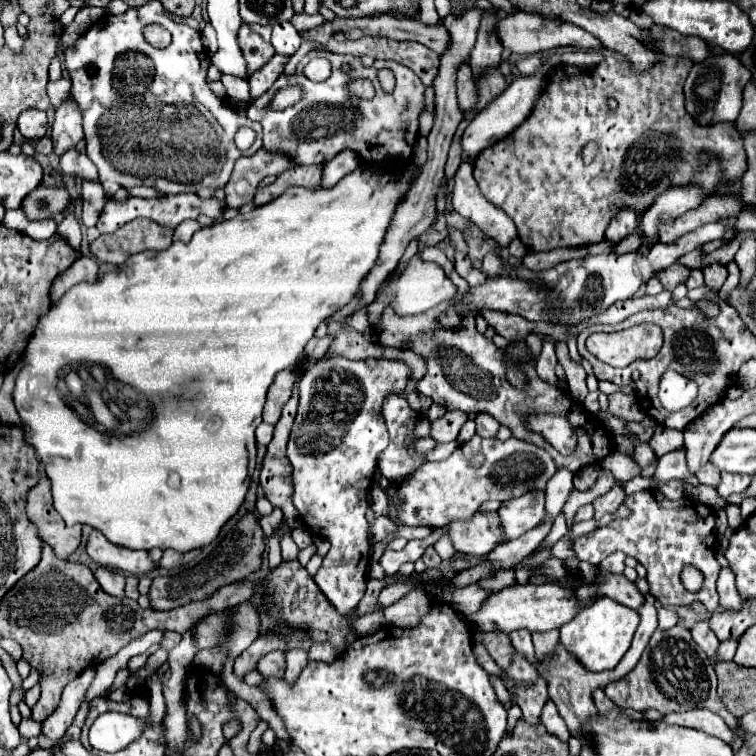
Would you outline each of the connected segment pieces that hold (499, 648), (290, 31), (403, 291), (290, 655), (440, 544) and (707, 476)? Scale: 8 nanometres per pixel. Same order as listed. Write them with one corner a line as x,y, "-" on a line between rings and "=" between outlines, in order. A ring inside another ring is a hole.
474,632
476,640
490,652
492,660
500,666
500,668
508,668
512,664
512,658
516,654
516,650
512,650
512,642
508,638
508,634
498,634
498,632
492,632
492,634
478,634
=
280,22
272,30
272,46
276,52
282,56
292,56
302,42
302,34
290,24
290,22
=
414,256
410,260
410,264
406,266
406,270
403,270
396,280
390,284
381,286
381,290
380,298
376,298
370,304
370,308
368,308
368,314
370,314
372,322
376,322
380,318
380,314
382,314
387,306
392,306
398,316
408,316
408,314
426,312
426,310
442,304
442,302
450,302
450,300
456,298
456,286
444,274
444,270
440,270
440,266
436,266
432,262
420,260
418,256
=
300,648
288,650
286,652
286,674
284,674
284,678
288,682
294,682
306,664
308,664
308,652
306,650
300,650
=
442,534
440,538
438,538
438,542
434,544
434,548
436,548
436,552
440,554
440,558
442,560
450,560
452,556
454,556
454,546
452,546
452,540
448,538
448,534
=
710,462
704,464
698,472
696,478
700,480
700,484
708,484
708,486
718,486
720,484
720,470
716,470
716,466
712,466

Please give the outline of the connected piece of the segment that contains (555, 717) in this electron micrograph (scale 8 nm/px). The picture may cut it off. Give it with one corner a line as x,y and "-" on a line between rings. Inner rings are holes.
548,700
548,704
544,704
544,710
542,710
542,724
546,726
546,730
550,732
550,734
556,734
560,740
568,740
570,738
570,732
568,732
568,728
566,728
566,724
564,724
564,720
560,718
560,714
558,714
558,710
556,710
556,704
552,702
552,700

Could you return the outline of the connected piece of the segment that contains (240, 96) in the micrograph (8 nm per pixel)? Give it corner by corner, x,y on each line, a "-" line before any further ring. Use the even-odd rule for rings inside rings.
222,74
222,84
228,92
228,96
236,102
236,100
244,100
244,102
250,102
250,94
248,94
248,82
242,80
242,78
232,78
228,74

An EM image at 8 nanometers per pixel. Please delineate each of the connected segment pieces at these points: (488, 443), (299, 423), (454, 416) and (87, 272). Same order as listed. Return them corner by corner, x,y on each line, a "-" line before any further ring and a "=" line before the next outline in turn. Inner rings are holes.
474,436
470,442
460,444
446,460
425,463
402,482
400,496
404,498
404,504
396,506
396,524
442,528
452,520
468,520
486,500
506,502
508,498
518,498
534,488
546,490
546,482
554,476
554,472
556,462
536,444
514,436
508,440
-
476,454
484,456
484,464
480,468
474,468
470,462
=
330,358
314,364
308,372
304,372
300,380
300,406
288,442
288,460
294,468
292,502
294,508
298,510
302,526
314,532
316,536
326,538
332,544
314,580
340,614
350,614
366,592
366,570
368,570
368,548
370,548
370,538
368,538
370,524
366,520
366,510
370,508
368,490
378,464
378,456
390,442
382,416
382,400
388,394
402,394
408,376
410,376
410,368
400,360
378,360
374,368
368,368
366,362
=
448,410
442,418
432,422
432,438
436,442
456,440
460,426
464,426
466,420
468,420
468,414
464,414
462,410
=
78,258
64,274
60,274
50,290
50,302
54,306
54,302
60,300
62,294
66,294
66,290
70,290
72,286
80,284
80,282
96,282
98,280
98,264
94,258

